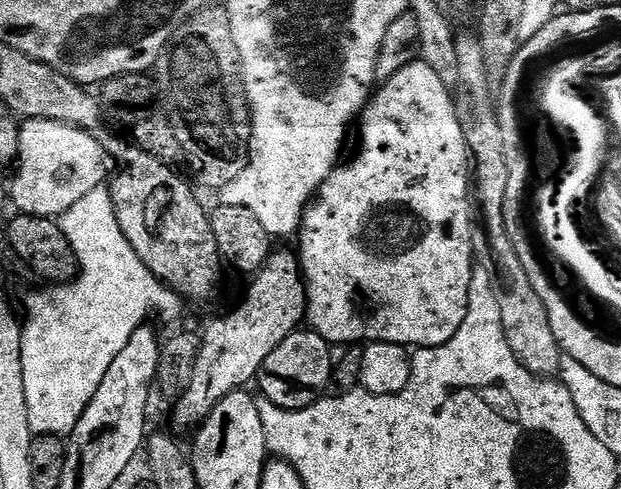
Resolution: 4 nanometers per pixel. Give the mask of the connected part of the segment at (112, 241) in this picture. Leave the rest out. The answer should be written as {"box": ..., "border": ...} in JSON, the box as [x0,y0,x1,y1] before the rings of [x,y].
{"box":[21,187,179,438],"border":[[[108,187],[96,188],[91,194],[79,198],[75,206],[59,217],[59,223],[75,250],[79,269],[77,279],[60,286],[45,286],[42,292],[33,292],[26,298],[21,337],[25,355],[23,390],[27,394],[31,430],[37,436],[65,438],[75,430],[79,418],[83,418],[83,410],[87,410],[91,398],[95,398],[95,390],[99,390],[107,366],[111,366],[115,354],[127,346],[131,334],[148,321],[145,319],[152,312],[167,311],[169,304],[178,303],[179,297],[151,274],[139,254],[135,254],[131,242],[127,242],[115,218],[113,197],[109,195]]]}

